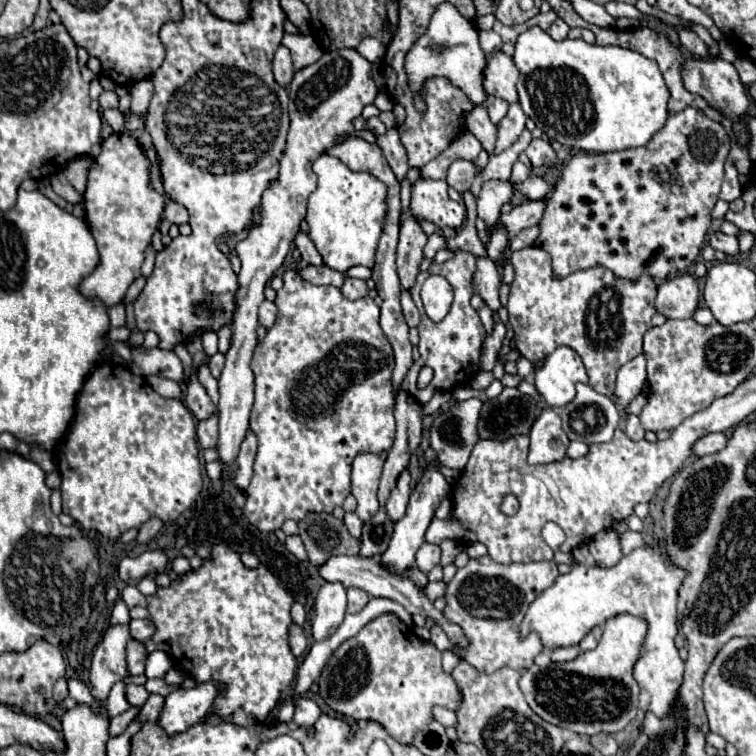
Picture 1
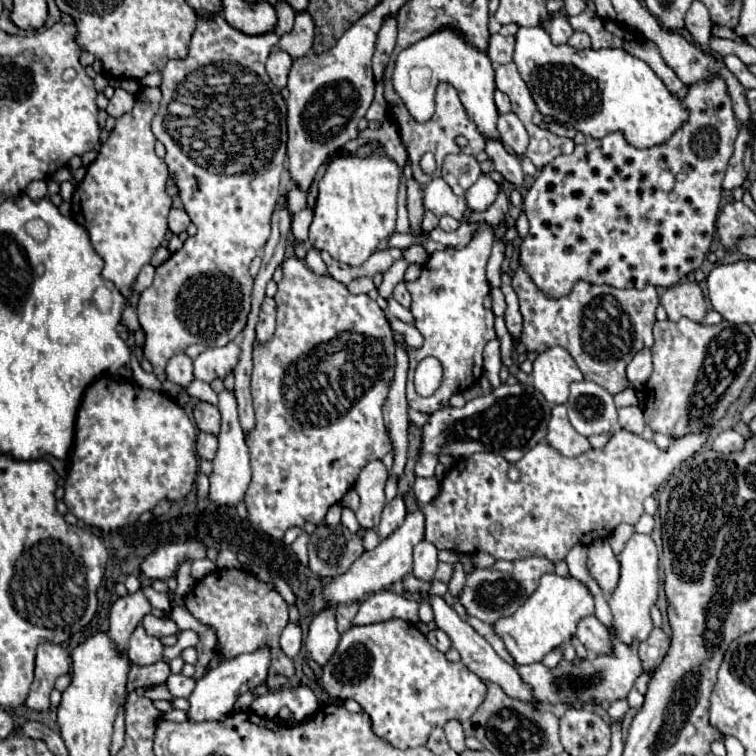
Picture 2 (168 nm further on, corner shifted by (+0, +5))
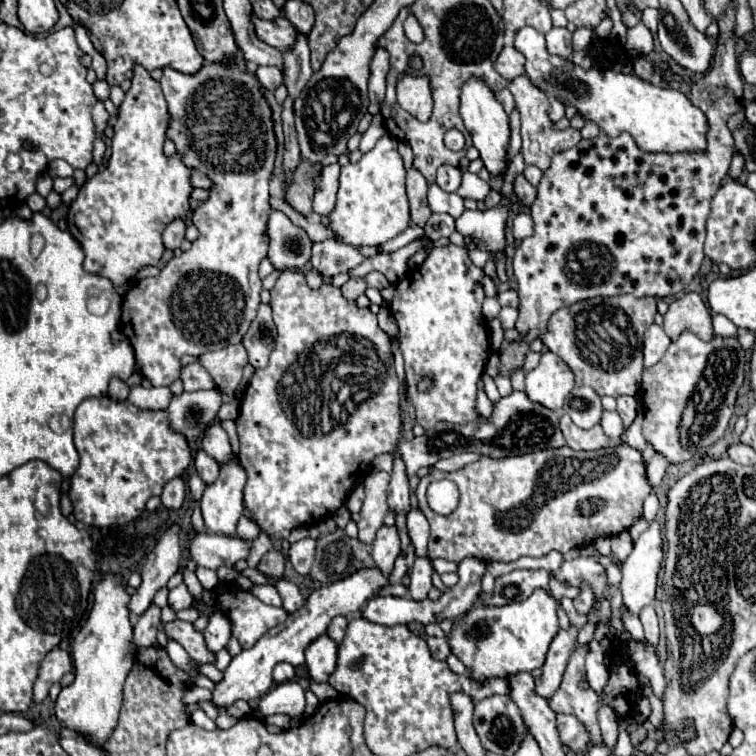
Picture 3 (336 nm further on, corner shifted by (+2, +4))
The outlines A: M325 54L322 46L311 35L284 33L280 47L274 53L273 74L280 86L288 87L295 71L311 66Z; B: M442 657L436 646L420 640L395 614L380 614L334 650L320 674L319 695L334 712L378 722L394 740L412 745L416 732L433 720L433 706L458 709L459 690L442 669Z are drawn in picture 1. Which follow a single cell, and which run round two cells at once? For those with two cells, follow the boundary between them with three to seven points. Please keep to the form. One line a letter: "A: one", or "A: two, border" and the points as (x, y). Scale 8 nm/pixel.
A: two, border (281, 45), (288, 50), (292, 67), (295, 70)
B: one

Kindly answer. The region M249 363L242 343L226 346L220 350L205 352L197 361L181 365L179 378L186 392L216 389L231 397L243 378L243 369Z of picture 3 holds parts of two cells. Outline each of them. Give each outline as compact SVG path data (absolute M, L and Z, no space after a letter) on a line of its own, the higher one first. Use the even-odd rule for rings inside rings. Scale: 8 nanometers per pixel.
M242 343L226 346L220 350L205 352L197 357L199 364L208 371L215 389L231 397L243 378L243 369L249 363L246 348Z
M199 361L181 365L179 378L186 392L215 389L214 381L210 377L210 374L208 374L208 371L199 364Z

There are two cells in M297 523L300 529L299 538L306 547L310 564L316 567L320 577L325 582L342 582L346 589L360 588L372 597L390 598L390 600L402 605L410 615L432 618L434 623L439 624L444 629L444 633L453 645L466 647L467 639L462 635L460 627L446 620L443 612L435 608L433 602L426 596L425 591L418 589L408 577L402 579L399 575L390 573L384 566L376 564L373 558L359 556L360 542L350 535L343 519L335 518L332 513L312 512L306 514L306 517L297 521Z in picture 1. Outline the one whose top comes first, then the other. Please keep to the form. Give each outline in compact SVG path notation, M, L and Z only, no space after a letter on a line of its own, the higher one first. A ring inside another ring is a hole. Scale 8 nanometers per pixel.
M312 512L297 523L299 538L306 547L310 564L316 569L332 556L359 555L359 540L350 535L343 519L335 518L332 513Z
M359 555L332 556L324 564L318 566L317 570L325 582L342 582L346 589L351 587L360 588L372 597L390 598L390 600L402 605L410 615L421 615L424 618L432 618L434 623L439 624L444 629L444 633L446 633L453 645L466 647L467 639L462 635L460 627L446 620L443 612L435 608L433 602L426 596L425 591L418 589L408 577L402 579L399 575L390 573L384 566L376 564L373 558L364 558Z

